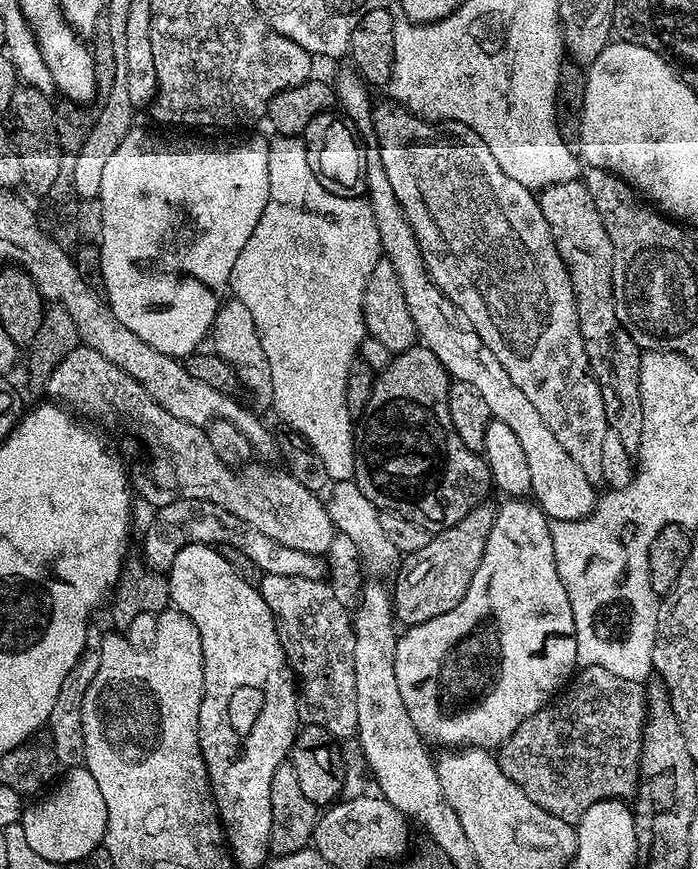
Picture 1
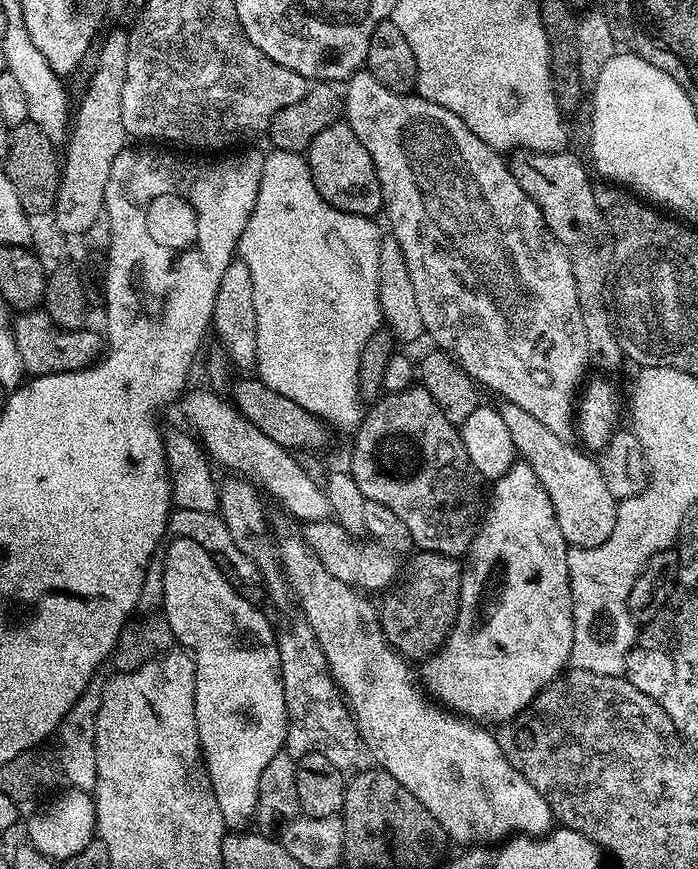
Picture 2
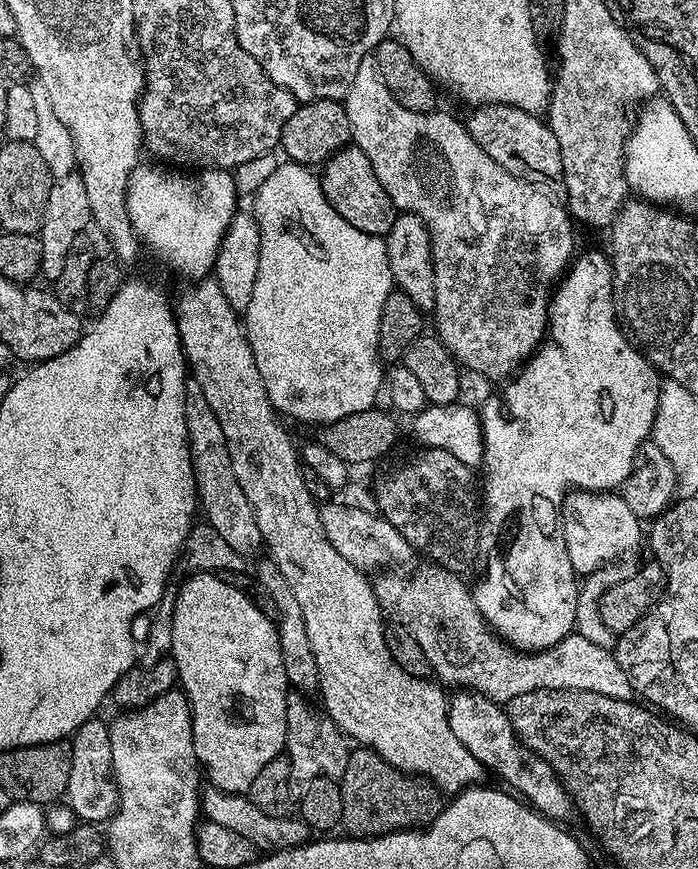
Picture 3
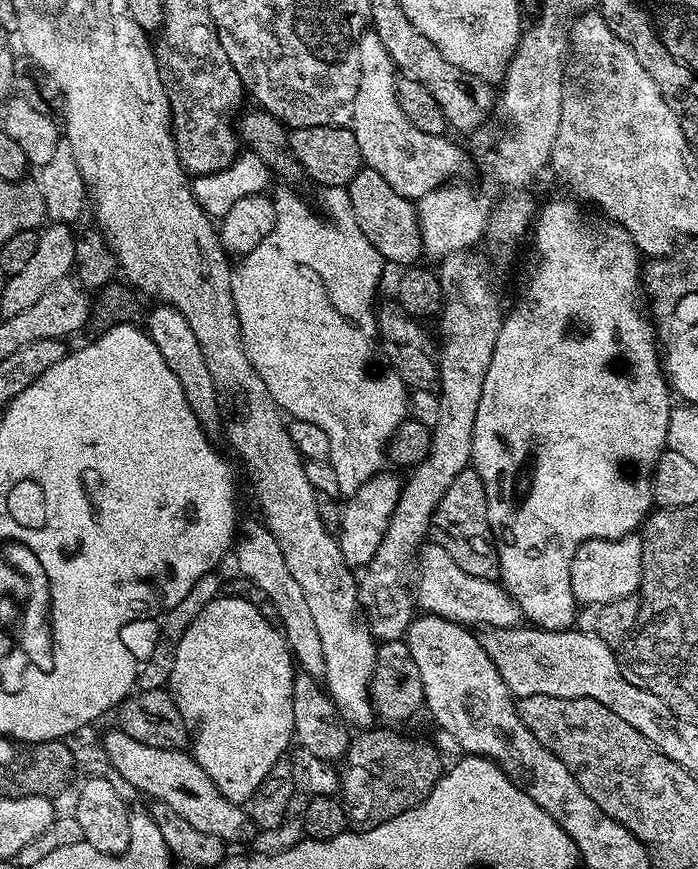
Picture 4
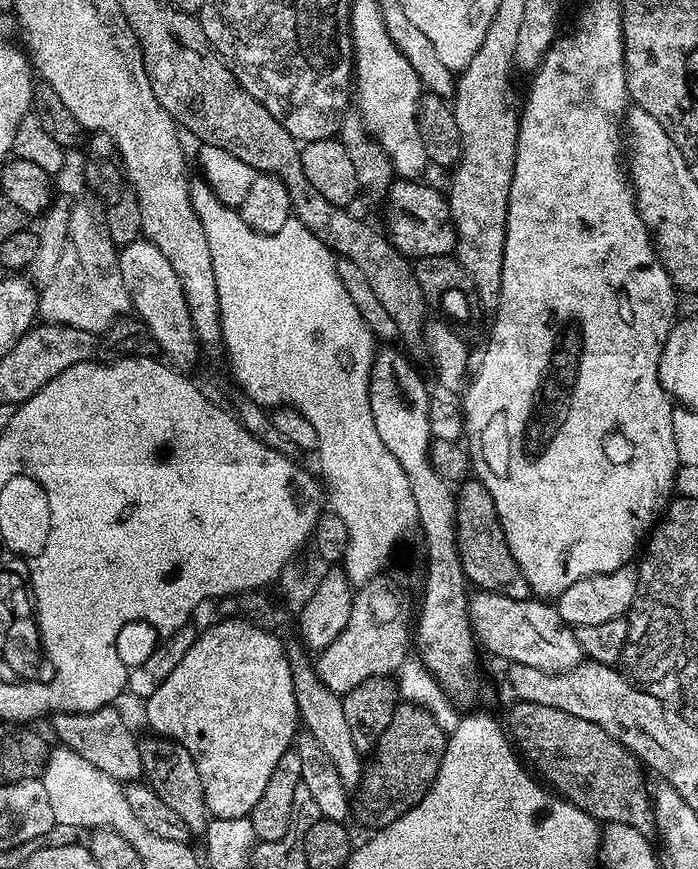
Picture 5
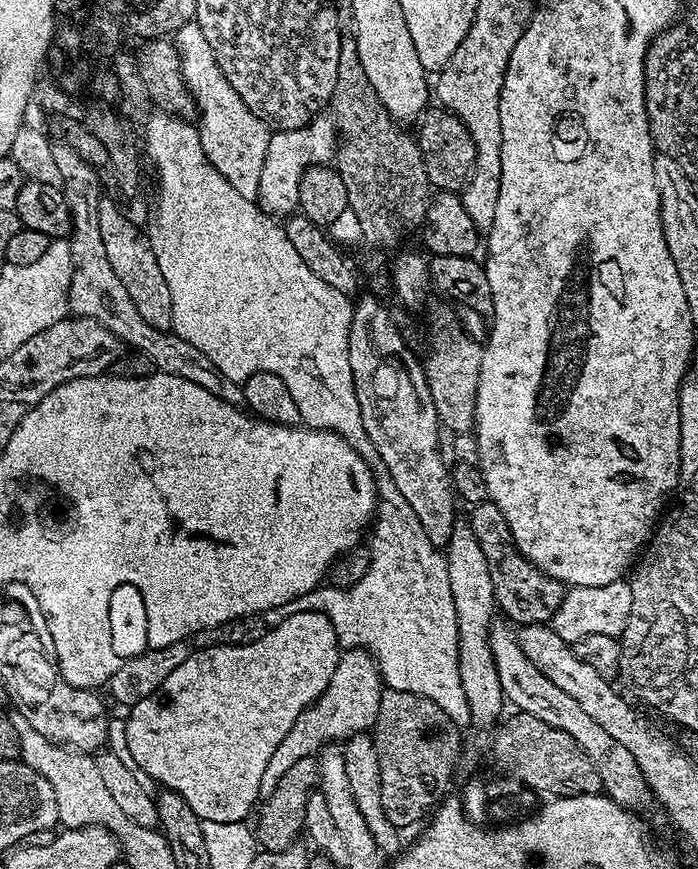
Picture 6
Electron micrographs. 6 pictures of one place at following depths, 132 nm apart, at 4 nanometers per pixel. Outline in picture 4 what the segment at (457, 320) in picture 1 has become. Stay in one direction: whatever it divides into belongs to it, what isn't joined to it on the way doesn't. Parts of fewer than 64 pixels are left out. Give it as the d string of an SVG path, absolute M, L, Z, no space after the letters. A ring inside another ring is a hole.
M629 534L617 540L587 540L578 546L570 562L570 586L577 605L605 604L618 598L637 595L642 578L642 542L639 535Z

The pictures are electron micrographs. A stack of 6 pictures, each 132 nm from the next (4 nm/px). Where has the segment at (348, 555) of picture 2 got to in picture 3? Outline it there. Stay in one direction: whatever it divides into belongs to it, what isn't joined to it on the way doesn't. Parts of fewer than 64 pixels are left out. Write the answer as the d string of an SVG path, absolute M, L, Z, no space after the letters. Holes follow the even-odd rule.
M439 566L427 567L418 569L412 577L399 576L396 570L381 571L371 586L381 613L404 623L414 642L422 646L422 654L426 654L426 662L432 667L431 675L441 685L452 690L477 692L501 706L507 705L510 698L518 698L518 694L547 688L569 688L606 694L606 698L633 699L630 682L609 649L578 634L562 638L553 648L540 652L527 653L514 648L489 628L474 602L471 587L463 584L457 573Z

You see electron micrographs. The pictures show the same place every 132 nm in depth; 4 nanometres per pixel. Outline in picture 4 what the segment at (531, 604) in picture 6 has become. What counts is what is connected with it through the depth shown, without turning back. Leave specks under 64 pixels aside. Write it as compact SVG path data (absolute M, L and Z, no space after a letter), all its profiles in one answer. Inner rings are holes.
M464 468L462 474L450 482L450 490L442 494L442 502L438 502L436 513L432 516L430 536L435 544L446 550L446 554L450 554L450 558L454 558L454 562L458 562L458 566L462 566L462 570L466 570L466 574L474 574L483 580L499 577L498 550L486 510L486 486L475 468Z

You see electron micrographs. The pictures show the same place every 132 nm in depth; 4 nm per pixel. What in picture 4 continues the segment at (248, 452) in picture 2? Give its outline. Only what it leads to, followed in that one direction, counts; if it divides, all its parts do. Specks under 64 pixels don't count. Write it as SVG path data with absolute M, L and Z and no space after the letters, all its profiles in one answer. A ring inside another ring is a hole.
M428 542L418 553L418 567L414 572L414 600L425 613L444 616L447 620L465 626L484 624L485 629L514 628L521 623L522 617L516 604L496 580L483 580L474 574L466 574L442 546Z

